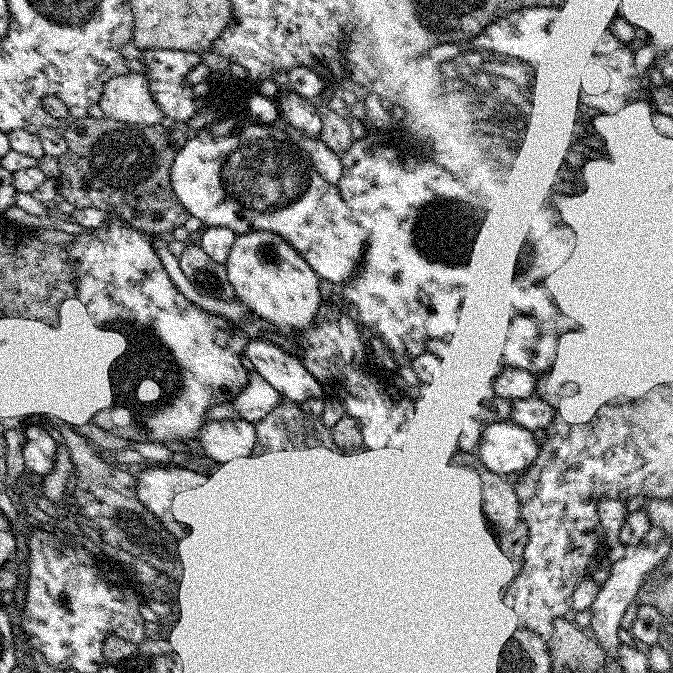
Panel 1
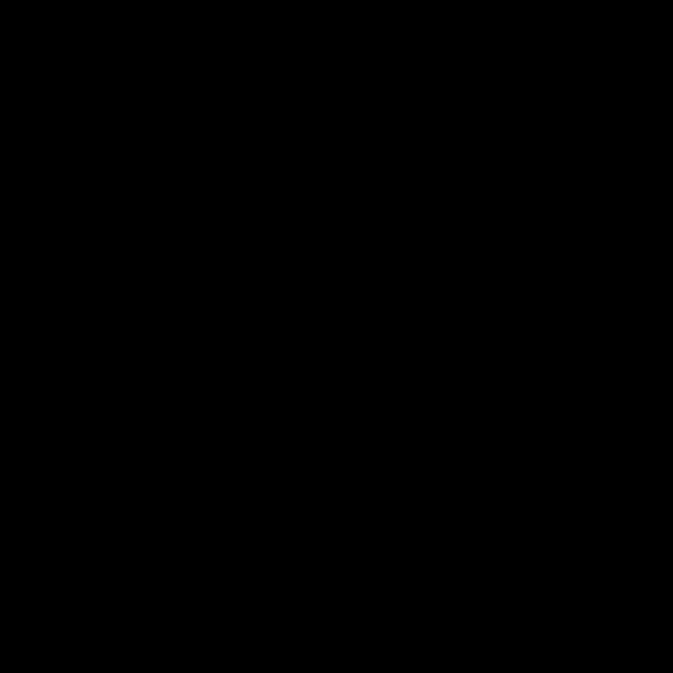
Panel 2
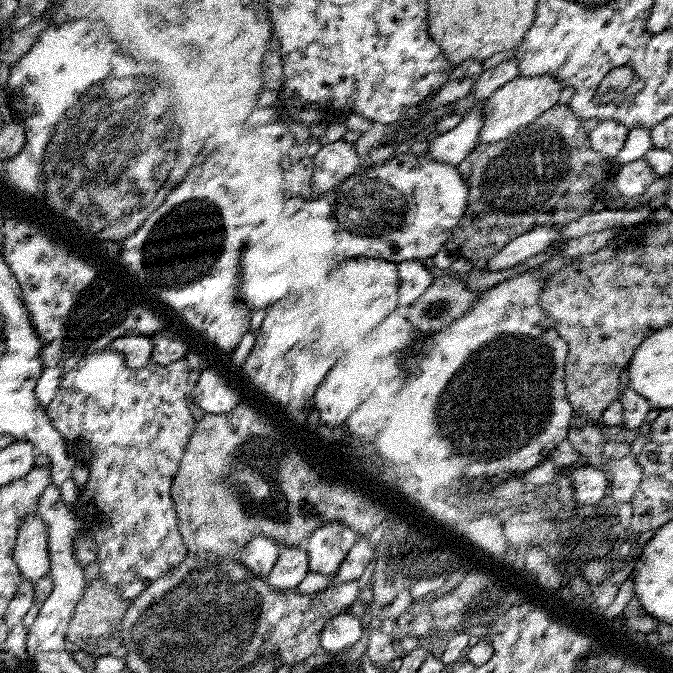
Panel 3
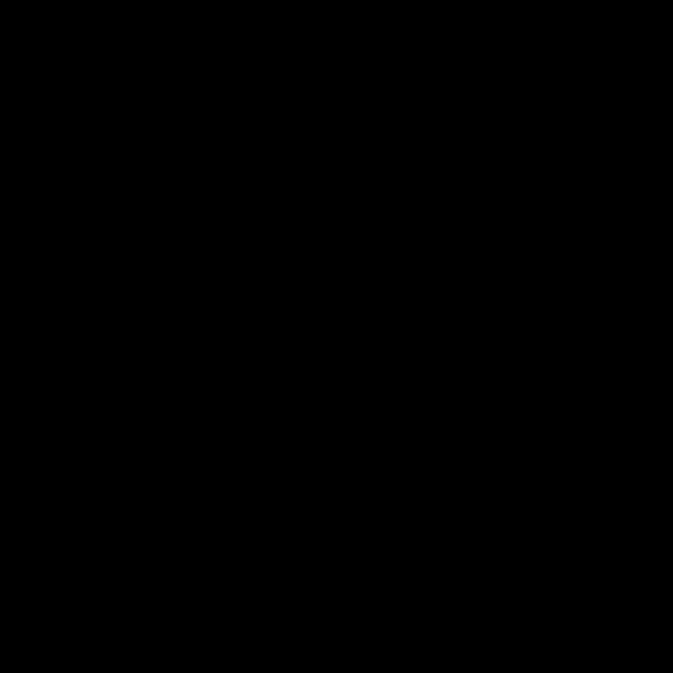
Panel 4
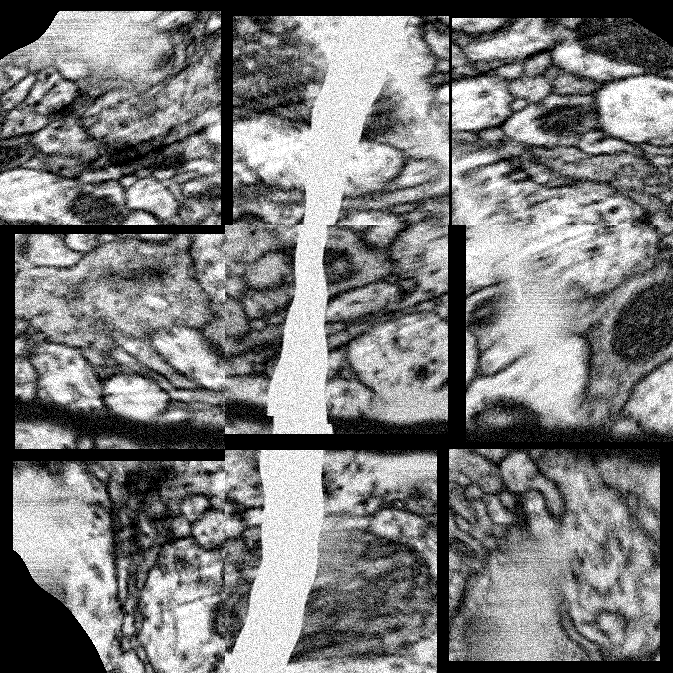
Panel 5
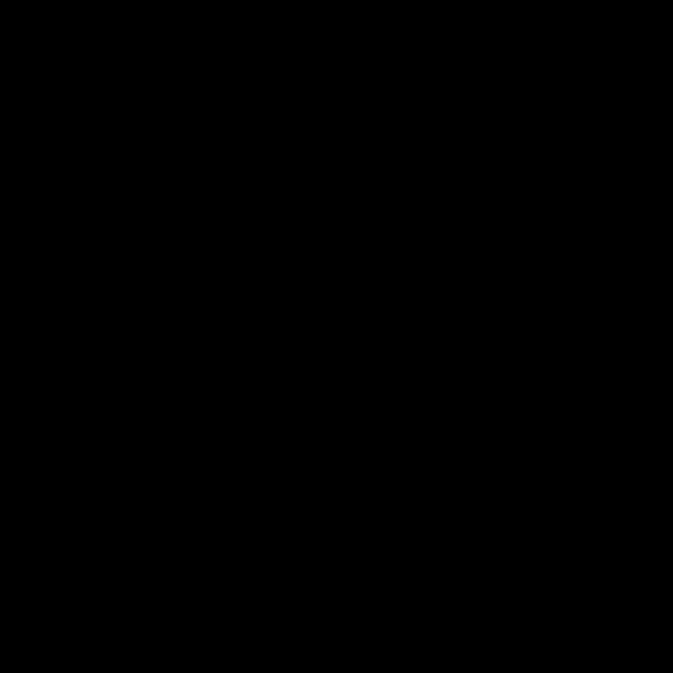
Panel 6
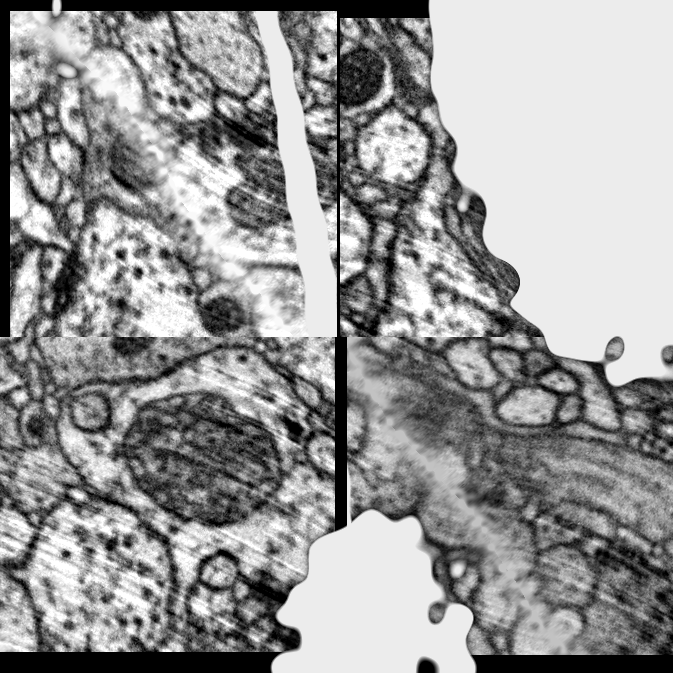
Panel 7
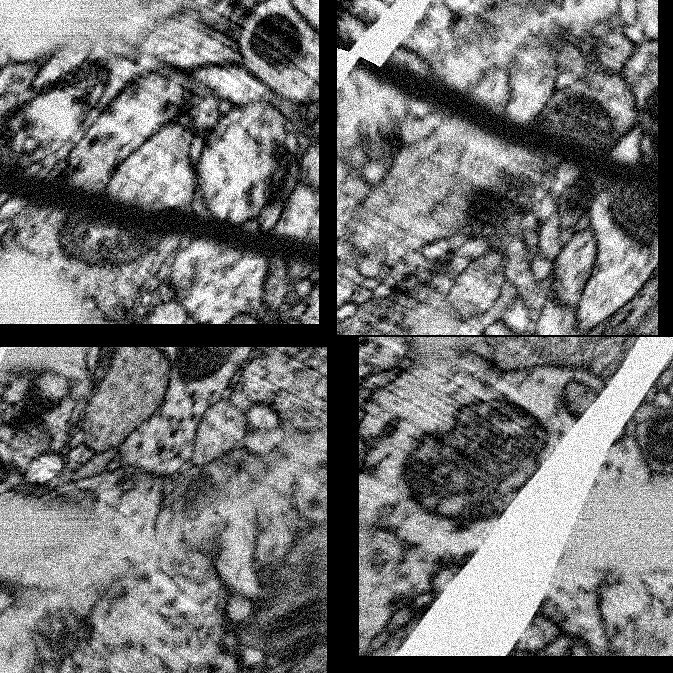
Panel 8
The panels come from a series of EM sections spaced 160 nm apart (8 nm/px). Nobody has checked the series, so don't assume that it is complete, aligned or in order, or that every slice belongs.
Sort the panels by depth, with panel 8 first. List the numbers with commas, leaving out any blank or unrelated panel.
8, 7, 5, 1, 3

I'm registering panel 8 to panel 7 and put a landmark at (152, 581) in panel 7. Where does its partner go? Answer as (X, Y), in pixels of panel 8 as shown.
(610, 623)

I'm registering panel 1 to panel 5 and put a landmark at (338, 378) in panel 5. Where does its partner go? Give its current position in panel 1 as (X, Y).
(343, 332)

